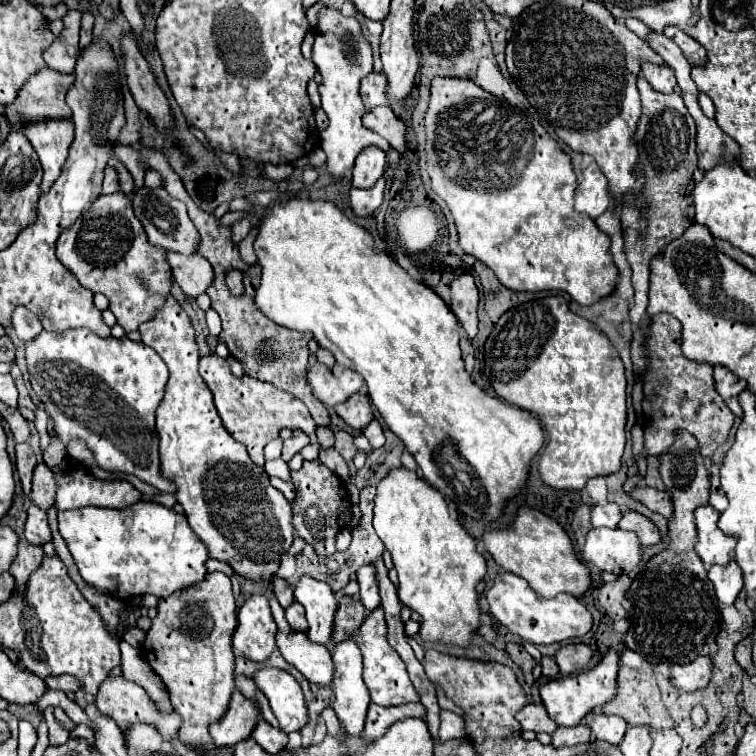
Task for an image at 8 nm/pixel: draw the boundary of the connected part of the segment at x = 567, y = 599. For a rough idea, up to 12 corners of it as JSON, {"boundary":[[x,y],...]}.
{"boundary":[[502,572],[486,592],[514,636],[554,644],[584,636],[592,616],[572,594],[540,598]]}

